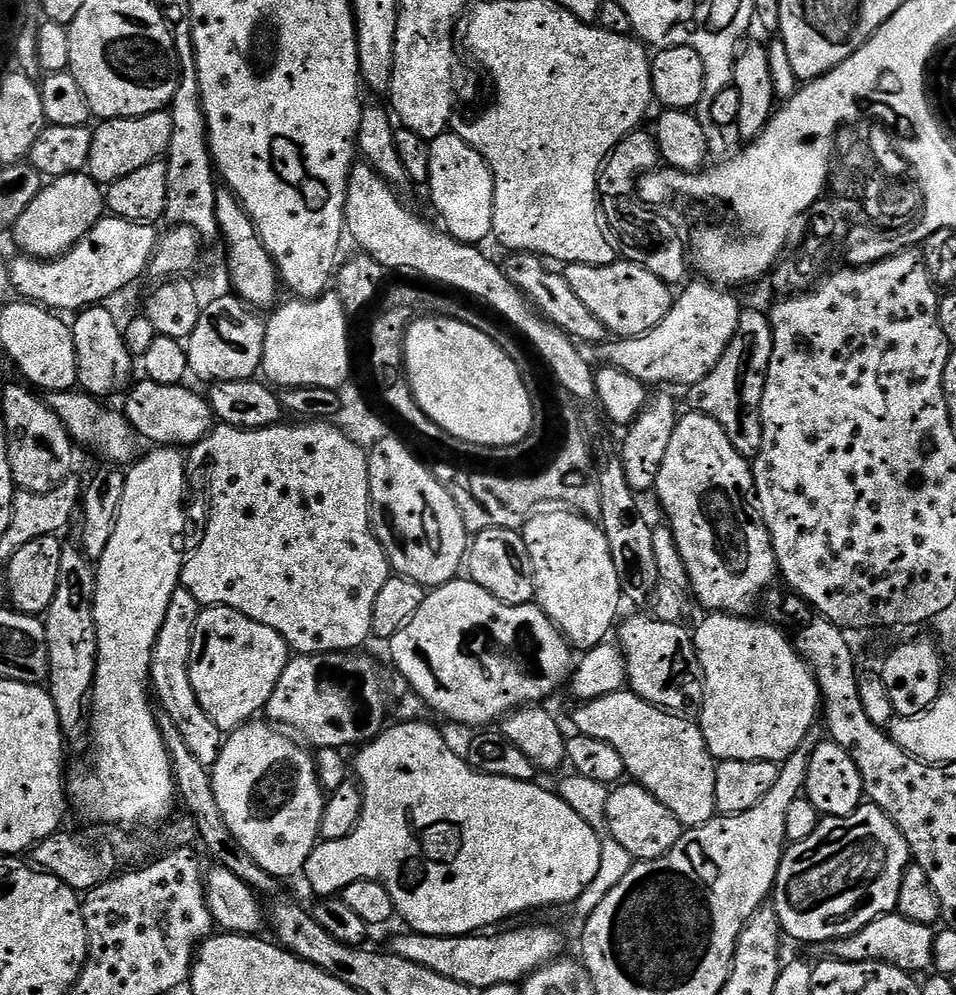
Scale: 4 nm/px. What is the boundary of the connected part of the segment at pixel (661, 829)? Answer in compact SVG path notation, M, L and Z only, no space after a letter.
M620 782L608 793L606 802L607 835L614 837L632 855L633 861L662 858L680 840L682 826L650 790L635 782Z

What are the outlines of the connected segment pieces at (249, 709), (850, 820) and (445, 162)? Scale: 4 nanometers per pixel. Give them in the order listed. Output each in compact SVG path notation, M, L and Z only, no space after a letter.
M208 606L201 611L194 626L188 667L190 686L194 686L194 694L202 710L206 710L210 722L214 722L221 733L235 732L267 709L270 694L274 694L274 686L278 686L278 678L282 678L282 670L286 670L289 659L288 643L277 632L270 630L270 626L262 626L262 622L254 622L233 608Z
M861 803L849 816L826 816L802 842L785 851L776 875L774 915L783 931L804 944L824 944L853 936L880 916L896 912L898 890L910 863L908 843L892 819L875 804Z
M455 131L443 132L438 138L430 141L430 189L432 188L432 204L438 215L444 219L443 231L464 244L483 245L484 239L492 236L494 222L494 178L487 162Z

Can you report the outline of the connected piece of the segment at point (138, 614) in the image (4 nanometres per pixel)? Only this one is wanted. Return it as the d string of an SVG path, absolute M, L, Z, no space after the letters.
M156 446L148 451L152 452L145 456L143 453L127 469L116 525L110 534L110 542L106 542L106 550L102 550L102 558L94 564L96 673L90 697L92 765L80 768L72 777L67 777L66 796L96 826L128 826L124 824L146 824L158 820L164 822L173 815L172 803L178 800L172 759L166 750L162 727L156 721L157 709L150 695L150 681L156 639L162 630L162 622L166 622L170 598L174 598L174 590L181 587L180 575L184 569L185 557L180 556L176 549L176 543L184 532L184 456L180 453L183 451L176 446Z

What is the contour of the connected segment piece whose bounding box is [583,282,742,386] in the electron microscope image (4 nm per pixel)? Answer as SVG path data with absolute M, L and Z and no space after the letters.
M707 282L698 283L700 284L689 283L681 296L679 293L666 318L651 325L645 331L648 332L645 336L628 336L625 340L613 339L599 347L585 347L583 349L585 359L600 366L622 370L630 374L630 378L638 378L638 382L645 386L653 386L652 384L691 386L702 382L702 378L706 378L706 374L710 374L710 370L718 366L718 358L722 358L726 346L730 346L738 330L742 304L728 293L731 291L723 287Z

